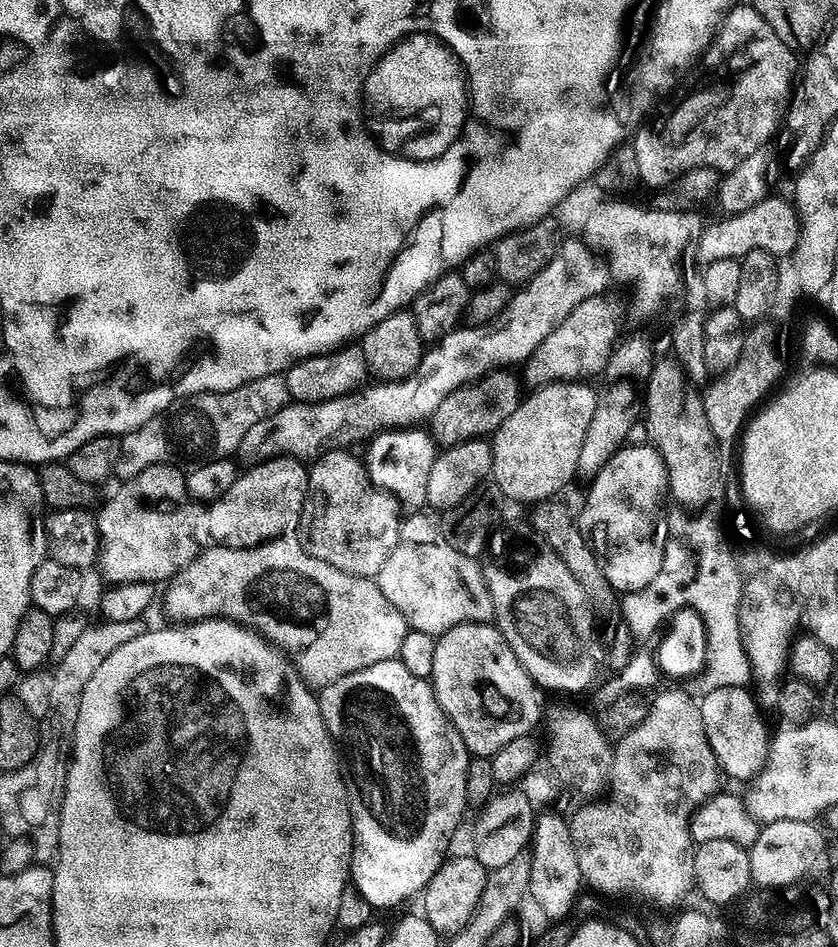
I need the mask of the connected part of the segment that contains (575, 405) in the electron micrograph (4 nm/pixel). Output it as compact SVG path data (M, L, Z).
M557 382L555 384L542 384L535 390L523 397L520 405L514 410L514 414L510 414L510 418L506 418L506 422L502 422L502 426L498 426L498 430L493 432L490 437L492 446L492 470L490 473L491 479L499 486L500 492L509 501L521 500L527 506L535 505L541 500L553 499L557 494L563 493L564 488L573 483L576 475L576 466L578 464L578 454L580 454L582 447L582 440L585 437L586 429L589 428L590 418L593 417L596 399L598 397L597 389L591 388L591 383L588 382Z

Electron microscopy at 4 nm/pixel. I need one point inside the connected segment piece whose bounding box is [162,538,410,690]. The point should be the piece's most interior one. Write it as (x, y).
(327, 623)

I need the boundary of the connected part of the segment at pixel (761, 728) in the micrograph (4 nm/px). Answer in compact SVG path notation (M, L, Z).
M722 686L718 690L710 690L699 697L698 703L702 714L702 726L706 730L706 738L716 755L721 769L728 772L736 780L751 781L764 768L768 757L768 745L770 743L770 731L764 726L764 720L760 717L760 708L756 705L757 697L747 687Z

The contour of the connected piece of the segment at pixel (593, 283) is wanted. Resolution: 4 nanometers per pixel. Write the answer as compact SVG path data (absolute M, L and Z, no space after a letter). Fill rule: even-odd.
M583 239L568 240L565 244L563 241L551 262L534 279L528 281L526 286L513 291L506 310L502 310L499 318L493 320L491 324L484 324L481 328L461 326L450 334L446 334L441 340L435 341L425 351L414 374L410 374L404 380L372 382L351 392L349 396L330 398L326 402L317 404L289 402L282 410L278 410L278 414L270 414L270 418L262 418L262 422L250 426L246 438L242 438L238 456L241 456L245 460L243 463L248 466L260 464L264 460L272 460L276 456L293 456L296 460L312 462L326 455L327 452L351 449L353 447L351 444L356 444L359 440L367 441L377 432L407 428L427 421L434 414L434 410L438 410L438 406L446 399L446 394L454 394L454 390L476 383L480 377L488 375L489 372L503 369L505 366L516 366L527 360L528 356L540 345L542 338L546 338L546 334L553 332L562 322L562 318L566 318L566 314L570 314L579 304L586 302L586 298L601 295L605 291L604 286L609 284L610 277L607 267L595 258L597 259Z

